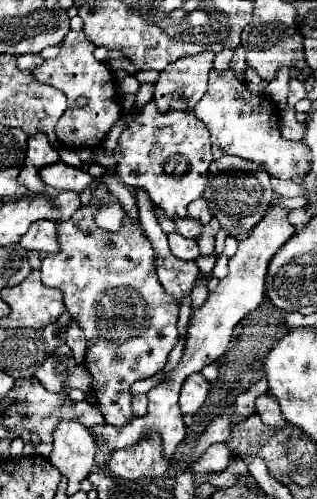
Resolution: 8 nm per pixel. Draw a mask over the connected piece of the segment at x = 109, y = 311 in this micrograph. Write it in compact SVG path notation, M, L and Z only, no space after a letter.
M100 203L80 207L66 223L57 224L58 253L42 259L42 283L60 289L68 313L80 323L86 335L86 369L92 373L92 391L100 401L100 411L110 425L124 425L132 419L130 387L164 369L168 353L178 341L178 301L164 291L154 269L154 251L148 237L140 231L132 217L122 219L122 227L114 233L100 229L94 221Z

